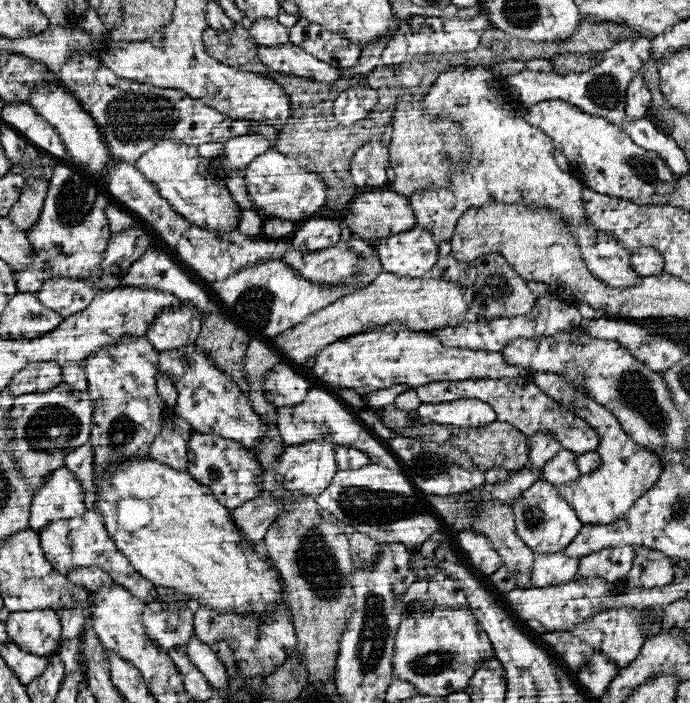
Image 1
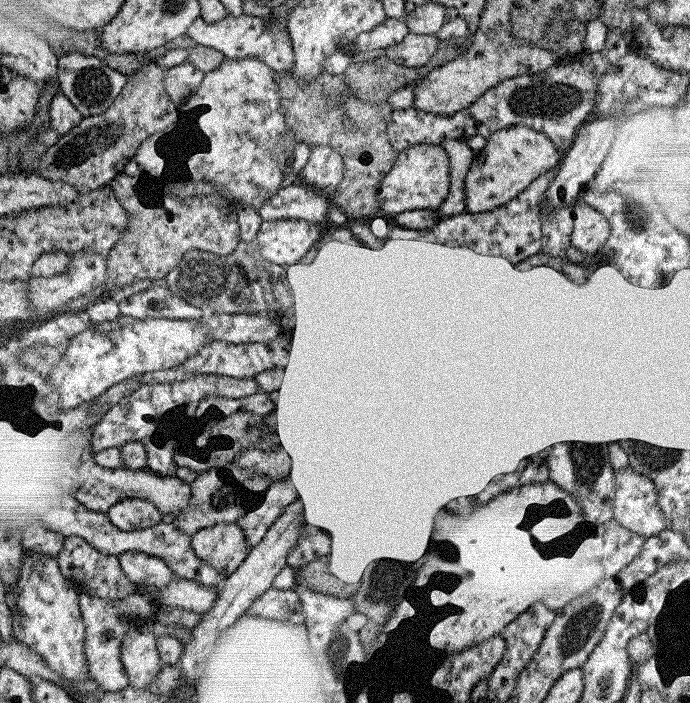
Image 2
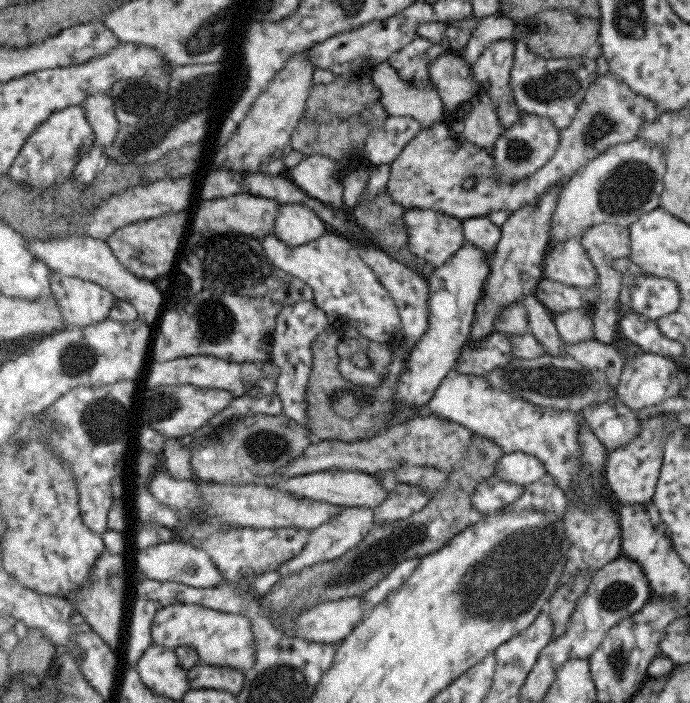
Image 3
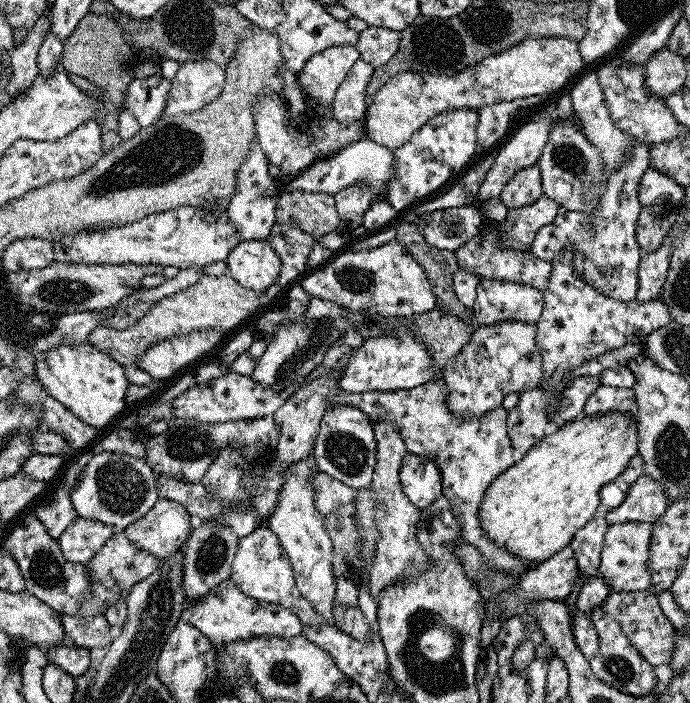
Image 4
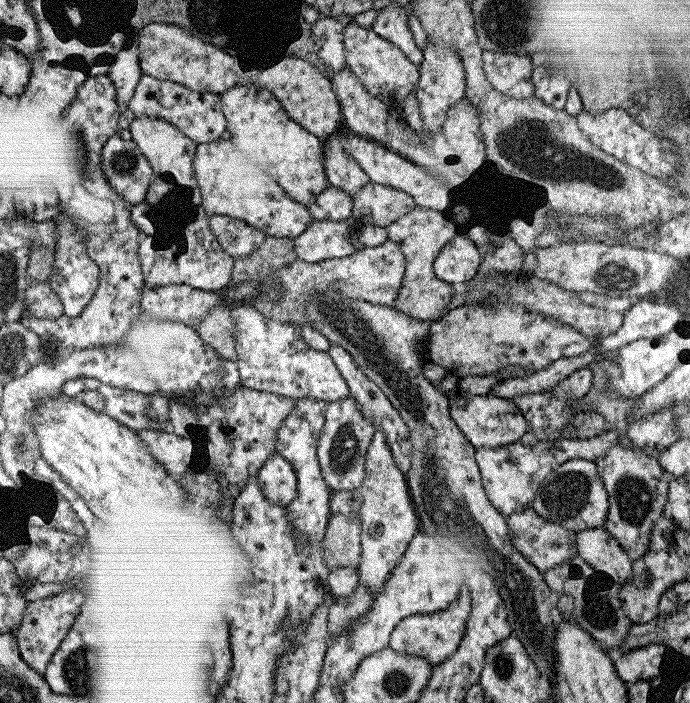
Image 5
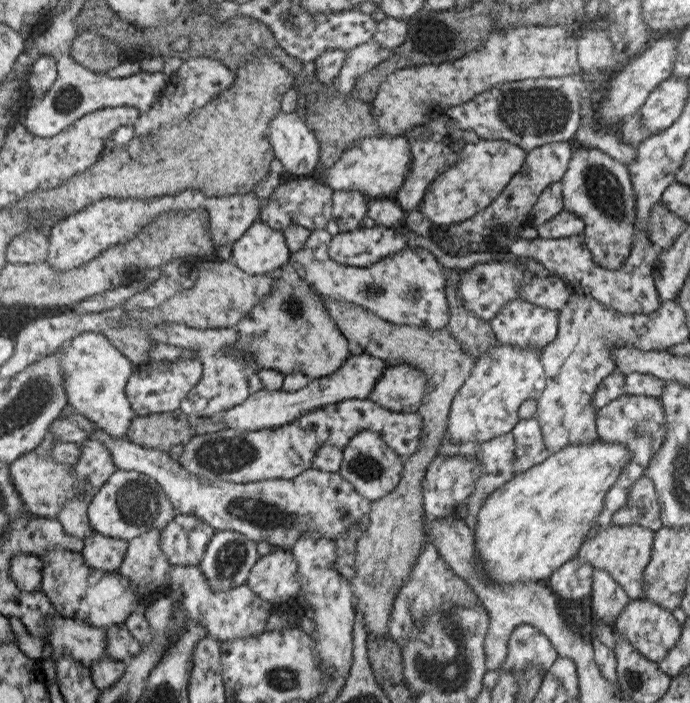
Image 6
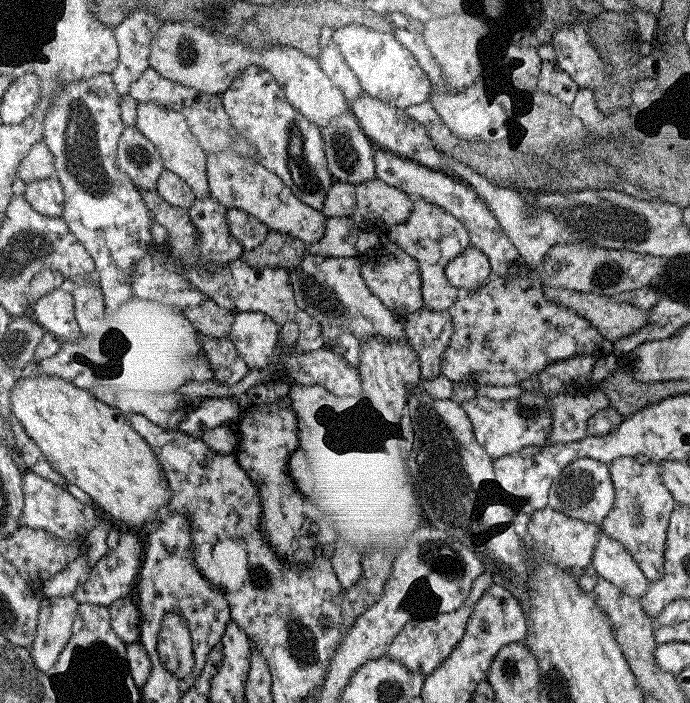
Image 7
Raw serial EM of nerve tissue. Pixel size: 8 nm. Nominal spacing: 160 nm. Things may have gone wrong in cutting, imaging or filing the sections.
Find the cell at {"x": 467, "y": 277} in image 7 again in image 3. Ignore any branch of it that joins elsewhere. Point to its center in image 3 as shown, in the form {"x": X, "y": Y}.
{"x": 296, "y": 224}

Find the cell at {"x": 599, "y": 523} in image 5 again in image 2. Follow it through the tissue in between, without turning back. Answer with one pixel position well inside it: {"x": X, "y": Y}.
{"x": 134, "y": 515}

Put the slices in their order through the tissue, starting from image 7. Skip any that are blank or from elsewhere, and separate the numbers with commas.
7, 5, 4, 6, 1, 2, 3

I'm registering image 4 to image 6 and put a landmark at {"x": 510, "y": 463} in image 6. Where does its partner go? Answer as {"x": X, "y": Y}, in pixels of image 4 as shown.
{"x": 504, "y": 456}

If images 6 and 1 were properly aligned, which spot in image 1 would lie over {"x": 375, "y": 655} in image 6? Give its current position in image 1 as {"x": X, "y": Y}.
{"x": 325, "y": 644}

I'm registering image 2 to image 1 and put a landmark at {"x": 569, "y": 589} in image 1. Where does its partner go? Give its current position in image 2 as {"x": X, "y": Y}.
{"x": 108, "y": 577}

